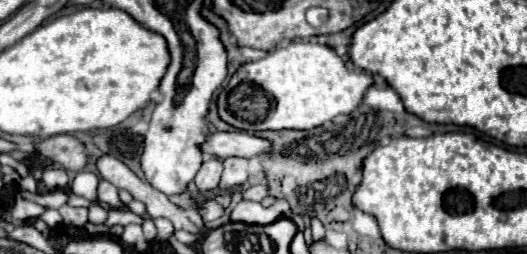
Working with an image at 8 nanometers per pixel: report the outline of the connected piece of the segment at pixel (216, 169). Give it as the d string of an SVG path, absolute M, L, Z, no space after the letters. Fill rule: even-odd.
M210 158L208 162L202 164L200 172L194 178L196 190L200 194L208 194L210 190L216 190L220 184L220 174L222 174L222 162L218 158Z

